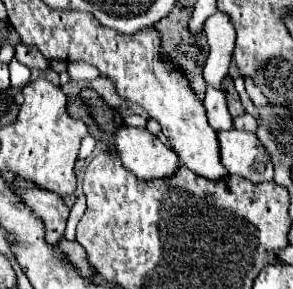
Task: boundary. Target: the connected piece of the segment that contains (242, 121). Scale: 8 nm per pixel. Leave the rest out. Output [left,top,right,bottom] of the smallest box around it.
[234,113,256,133]

